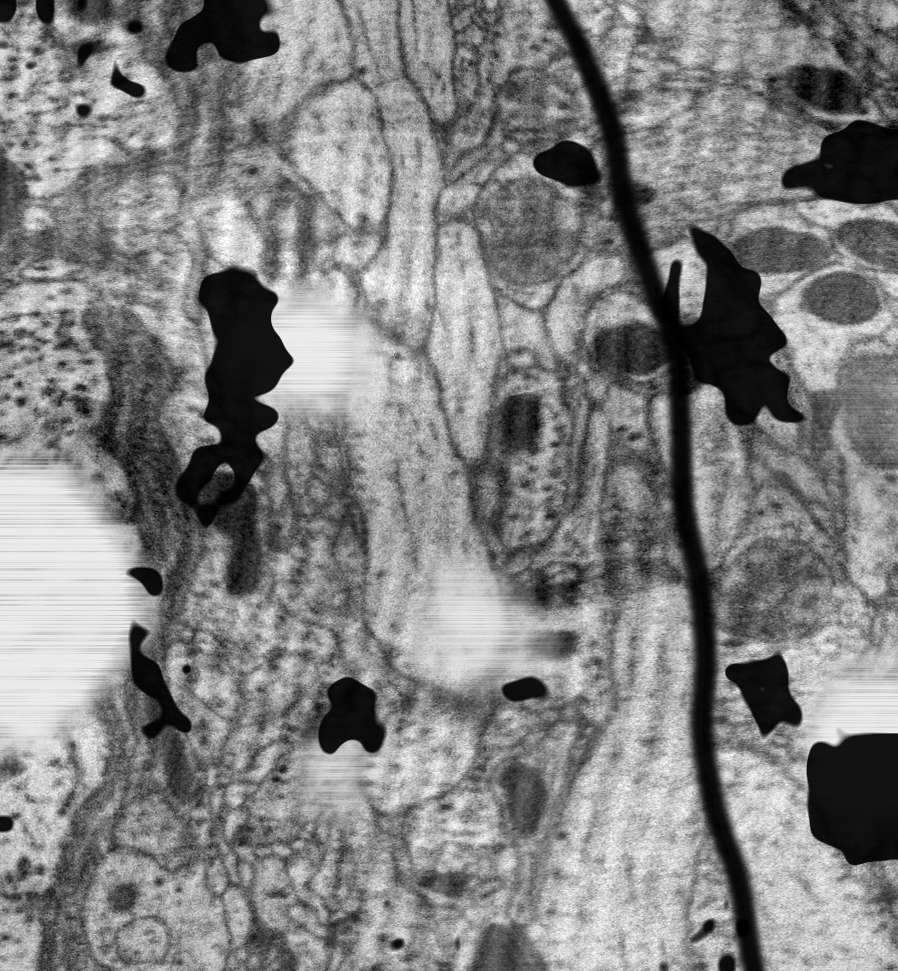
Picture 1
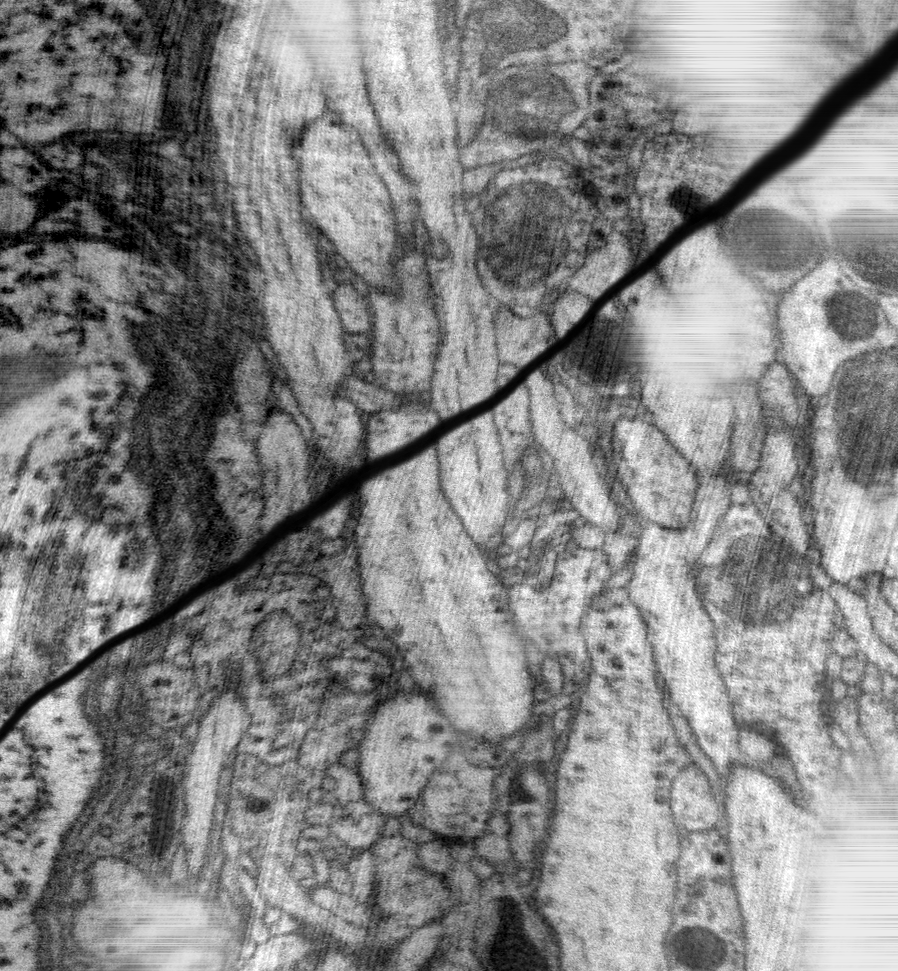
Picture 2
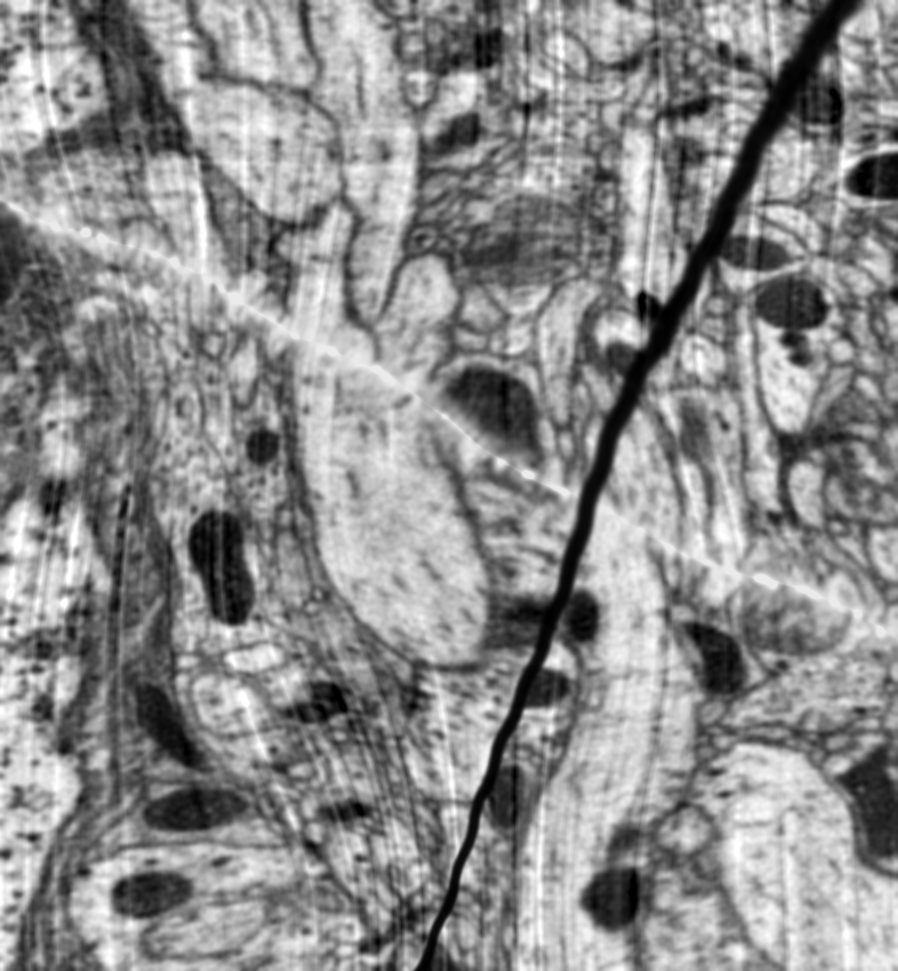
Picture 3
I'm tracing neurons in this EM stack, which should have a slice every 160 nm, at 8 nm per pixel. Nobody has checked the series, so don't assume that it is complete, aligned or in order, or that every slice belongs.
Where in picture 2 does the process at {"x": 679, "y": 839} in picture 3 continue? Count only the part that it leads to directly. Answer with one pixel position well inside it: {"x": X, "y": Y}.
{"x": 696, "y": 805}

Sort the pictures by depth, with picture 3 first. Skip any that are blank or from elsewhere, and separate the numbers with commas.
3, 1, 2

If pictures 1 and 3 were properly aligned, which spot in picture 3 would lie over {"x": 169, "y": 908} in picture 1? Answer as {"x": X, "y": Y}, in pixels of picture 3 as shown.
{"x": 224, "y": 895}

